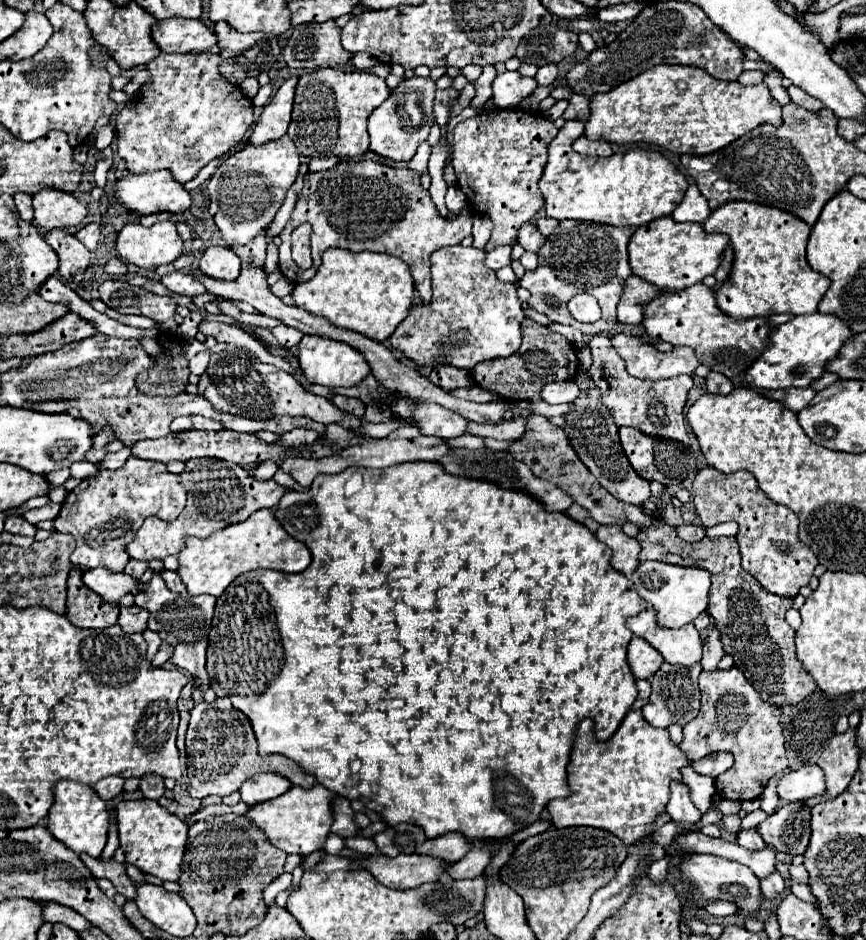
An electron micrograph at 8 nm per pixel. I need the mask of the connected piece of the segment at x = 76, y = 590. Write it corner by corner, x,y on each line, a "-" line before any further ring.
74,567
68,577
68,603
66,603
66,617
84,629
106,629
116,623
118,619
118,605
104,603
100,595
94,595
82,583
80,567

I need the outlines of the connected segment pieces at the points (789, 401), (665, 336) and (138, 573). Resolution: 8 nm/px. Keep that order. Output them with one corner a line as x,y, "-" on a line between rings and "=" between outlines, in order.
792,387
792,389
764,391
764,395
770,397
770,399
776,399
776,401
780,401
780,403
790,405
790,411
798,413
798,411
802,411
802,409
812,401
812,397
816,395
816,391
814,391
812,387
808,387
808,389
794,389
794,387
=
696,283
688,289
682,291
666,291
658,299
650,301
646,305
646,319
644,319
644,329
648,335
652,335
658,341
666,341
672,345
688,345
696,351
700,363
708,365
712,371
718,371
726,375
728,379
736,379
738,375
746,373
746,367
750,367
762,351
766,351
768,341
770,341
770,329
774,329
768,321
768,317
752,317
752,319
734,319
730,315
724,315
716,303
714,289
706,287
704,283
=
130,559
130,561
128,561
128,565
126,565
126,569
124,569
124,573
128,573
128,575
132,575
132,577
140,579
140,577
142,577
142,573
144,573
146,569
148,569
148,563
146,563
146,561

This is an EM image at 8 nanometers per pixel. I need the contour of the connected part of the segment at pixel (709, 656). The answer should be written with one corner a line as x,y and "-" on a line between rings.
712,629
710,635
708,635
706,641
704,641
704,655
702,655
702,661
700,661
702,671
708,671
708,673
716,671
716,669
718,669
718,663
720,663
722,657
724,657
724,649
722,649
718,631

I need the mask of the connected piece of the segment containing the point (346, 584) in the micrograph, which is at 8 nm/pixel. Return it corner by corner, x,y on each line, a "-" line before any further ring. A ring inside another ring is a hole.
414,461
414,463
400,463
400,465
394,465
394,467
382,469
350,467
342,473
338,473
338,475
318,475
318,479
314,479
310,489
306,489
306,491
294,491
294,489
286,491
286,495
274,507
274,515
276,515
278,523
284,527
286,533
290,533
296,541
302,541
310,549
312,563
302,573
282,573
282,571
270,571
270,569
254,569
250,573
242,573
216,599
216,611
214,611
210,643
208,643
208,663
206,663
212,689
218,697
228,697
236,709
246,713
246,717
252,723
254,735
258,739
258,753
260,755
282,753
282,755
290,757
294,763
298,763
298,767
302,771
314,775
320,785
324,785
332,793
336,793
340,797
346,797
350,801
352,799
362,801
368,809
378,811
388,825
398,825
402,821
408,821
408,823
424,827
426,837
438,837
438,835
448,833
448,831
458,831
458,833
464,833
472,841
502,839
502,835
512,835
512,833
536,823
542,809
546,807
546,803
550,799
566,797
570,793
568,783
566,783
566,763
568,763
568,753
572,749
572,741
576,737
578,723
586,717
598,721
596,733
600,735
600,741
606,741
606,739
610,739
610,735
614,735
614,731
622,723
624,715
630,711
632,703
636,701
636,695
638,695
636,679
634,679
634,675
628,667
628,661
626,661
626,647
628,647
630,639
634,637
634,633
630,629
626,629
624,621
626,621
628,615
638,615
640,611
644,611
648,607
648,603
636,593
634,583
610,565
612,551
604,543
600,543
586,525
570,519
562,511
554,511
554,513
546,511
546,507
542,507
542,501
532,499
528,493
506,489
506,487
500,487
498,483
490,483
486,479
466,479
466,477
450,475
438,463
-
276,645
282,647
282,661
278,661
278,663
274,663
274,659
278,659
276,657
278,655

